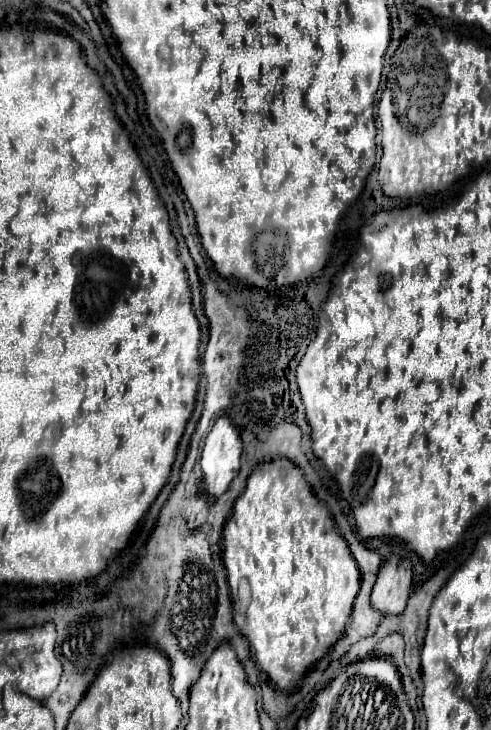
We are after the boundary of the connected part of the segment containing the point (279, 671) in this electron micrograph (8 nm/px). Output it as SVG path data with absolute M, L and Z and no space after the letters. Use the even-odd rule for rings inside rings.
M289 458L265 460L253 468L223 530L223 564L227 582L231 582L233 620L239 632L249 640L257 666L267 674L275 688L293 690L301 676L343 634L355 594L359 592L359 568L347 550L345 538L339 534L327 502L313 494L305 474ZM241 578L247 578L251 584L249 604L243 604L237 590Z

